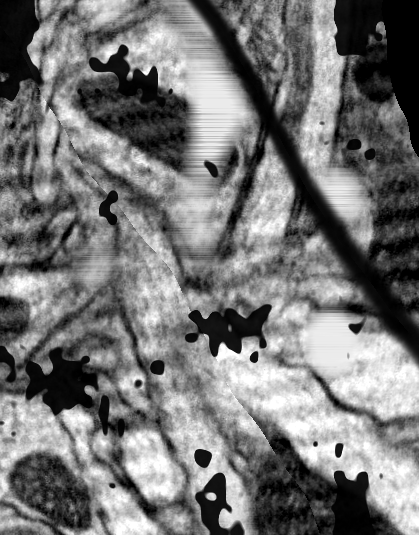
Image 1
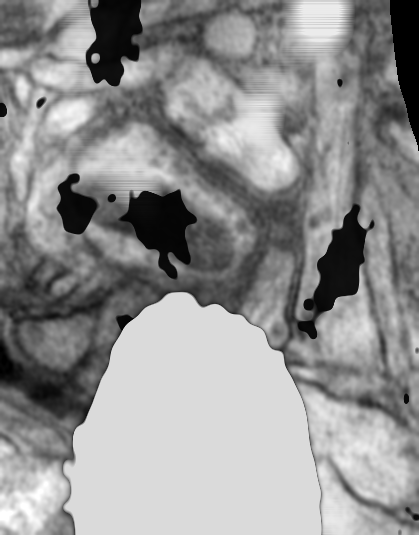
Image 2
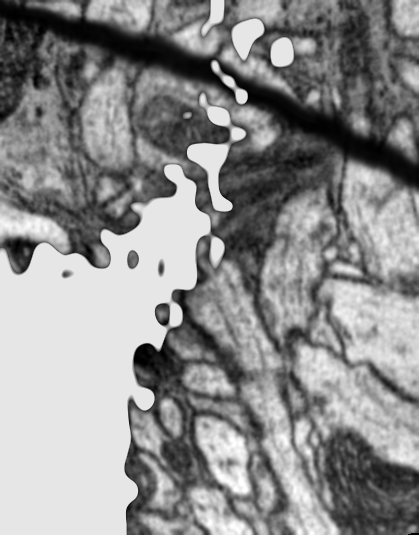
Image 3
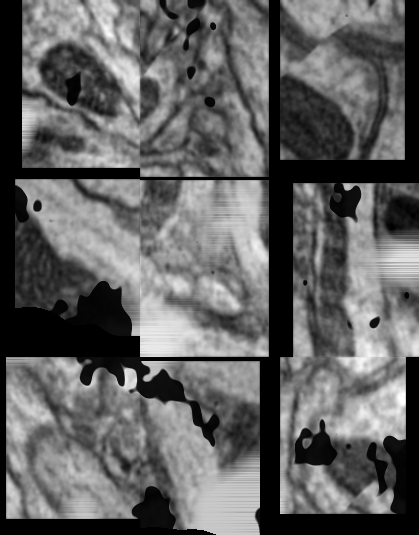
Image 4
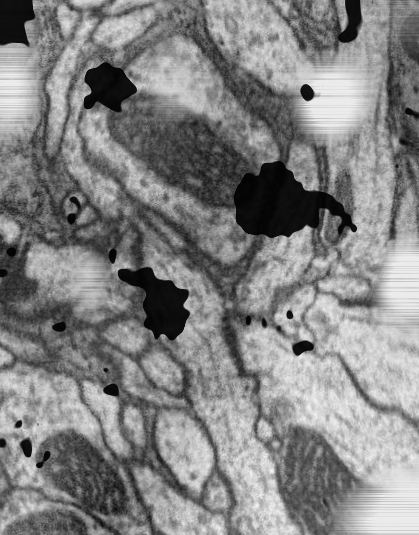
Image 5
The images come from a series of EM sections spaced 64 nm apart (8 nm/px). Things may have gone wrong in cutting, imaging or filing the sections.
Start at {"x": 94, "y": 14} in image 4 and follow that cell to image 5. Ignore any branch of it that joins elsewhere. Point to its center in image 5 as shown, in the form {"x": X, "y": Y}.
{"x": 105, "y": 405}

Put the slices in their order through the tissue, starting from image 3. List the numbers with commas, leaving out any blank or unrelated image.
3, 2, 5, 1, 4

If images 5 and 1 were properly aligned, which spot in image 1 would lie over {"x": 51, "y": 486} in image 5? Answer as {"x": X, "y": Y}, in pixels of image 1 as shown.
{"x": 22, "y": 502}

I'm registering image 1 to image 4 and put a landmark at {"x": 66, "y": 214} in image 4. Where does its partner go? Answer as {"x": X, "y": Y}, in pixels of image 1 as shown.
{"x": 316, "y": 424}

